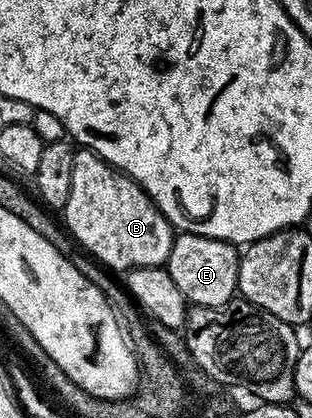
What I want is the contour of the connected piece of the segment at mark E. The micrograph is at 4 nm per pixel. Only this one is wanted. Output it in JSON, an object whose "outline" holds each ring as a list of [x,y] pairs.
{"outline":[[[178,232],[173,238],[167,268],[171,279],[175,279],[175,287],[179,287],[179,291],[183,291],[186,302],[193,305],[219,307],[223,303],[234,300],[237,293],[239,253],[228,241]]]}

